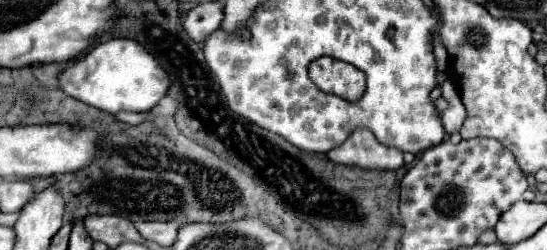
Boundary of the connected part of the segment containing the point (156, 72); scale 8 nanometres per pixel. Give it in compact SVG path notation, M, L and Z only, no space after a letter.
M126 38L108 40L94 46L58 74L58 88L64 94L110 114L118 114L122 110L148 112L168 92L168 86L170 78L160 62L156 62L156 58L148 54L138 42Z

